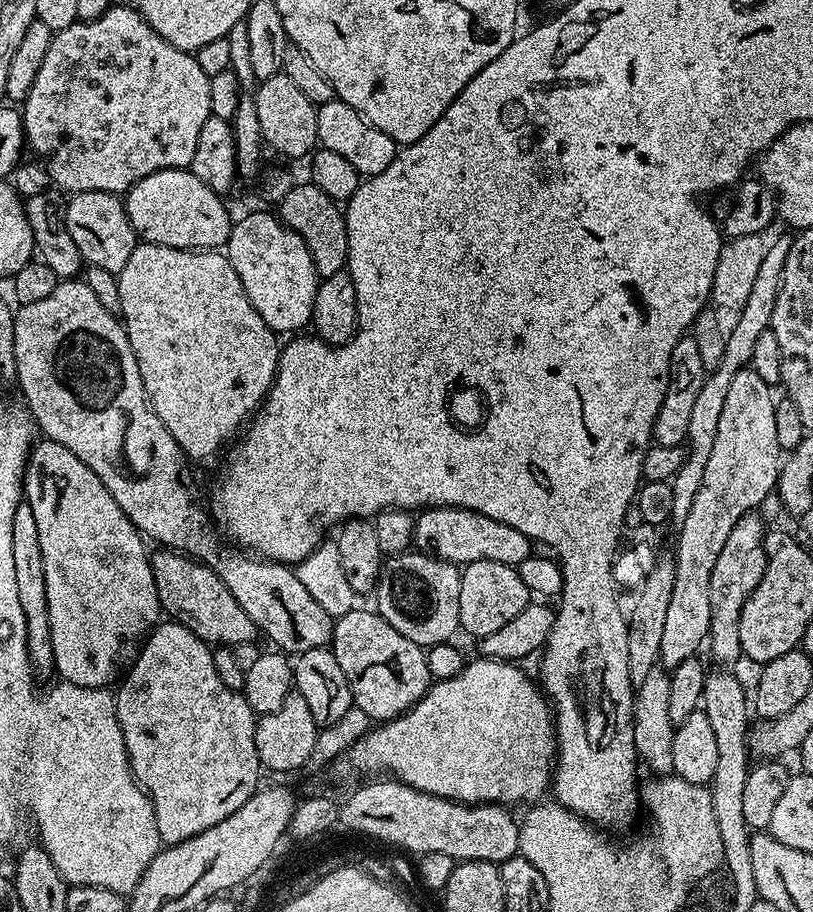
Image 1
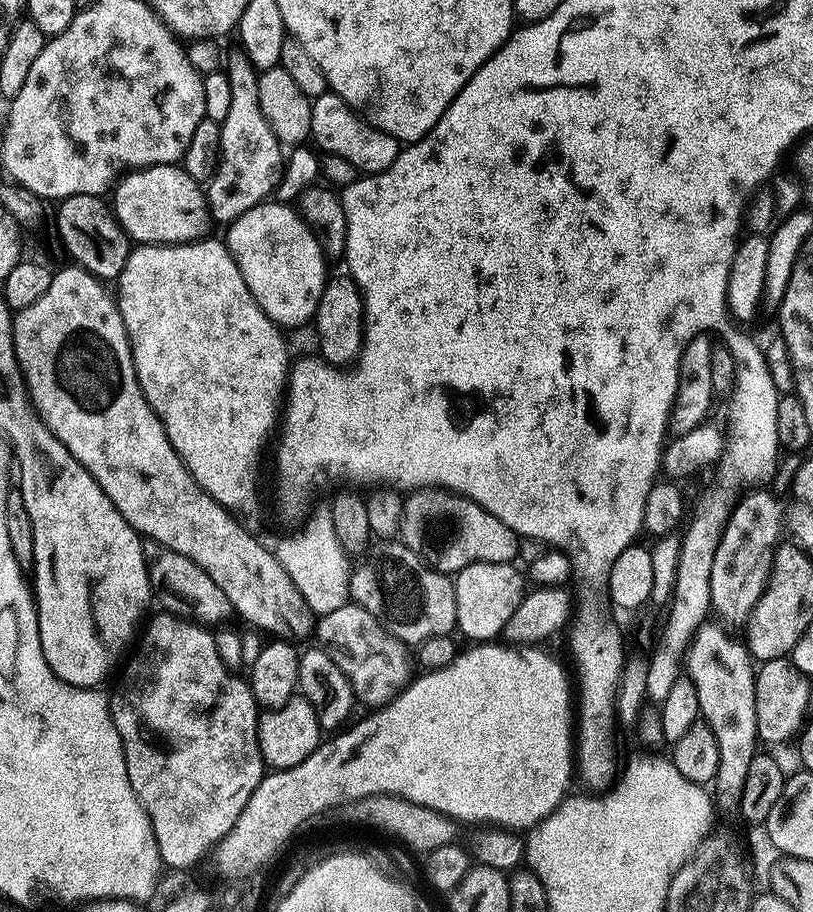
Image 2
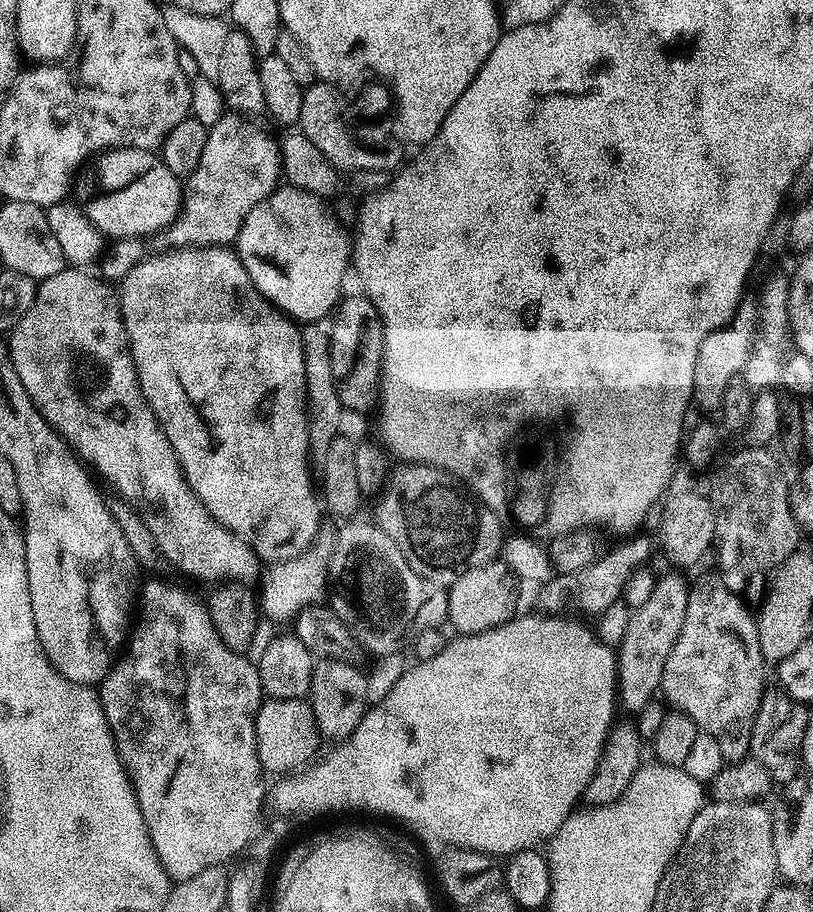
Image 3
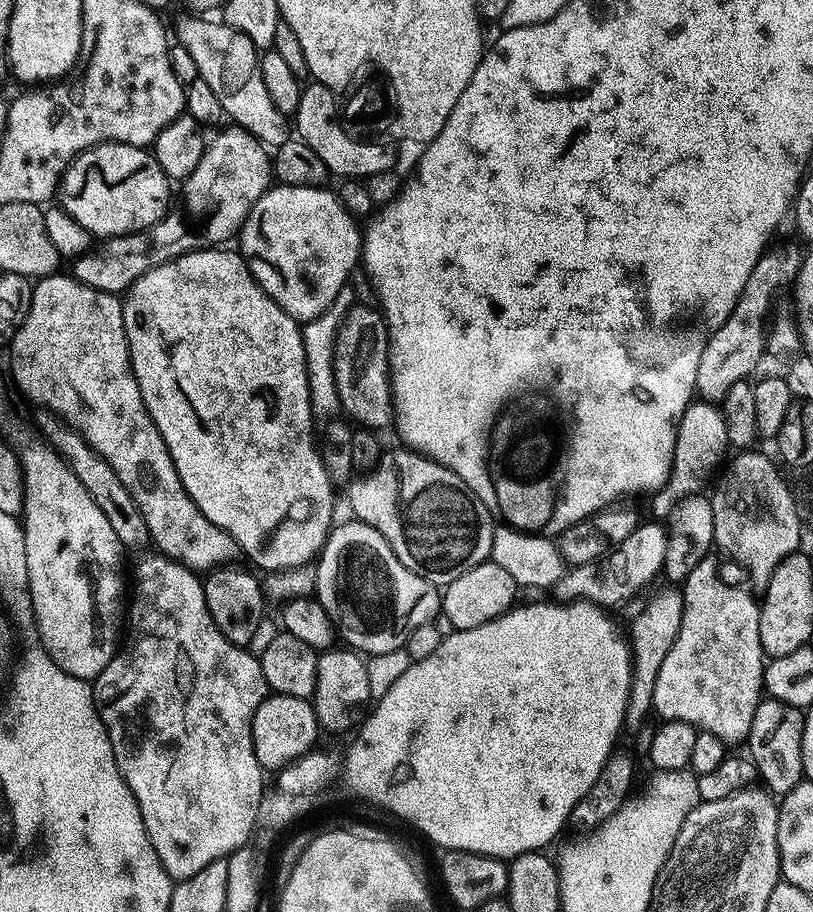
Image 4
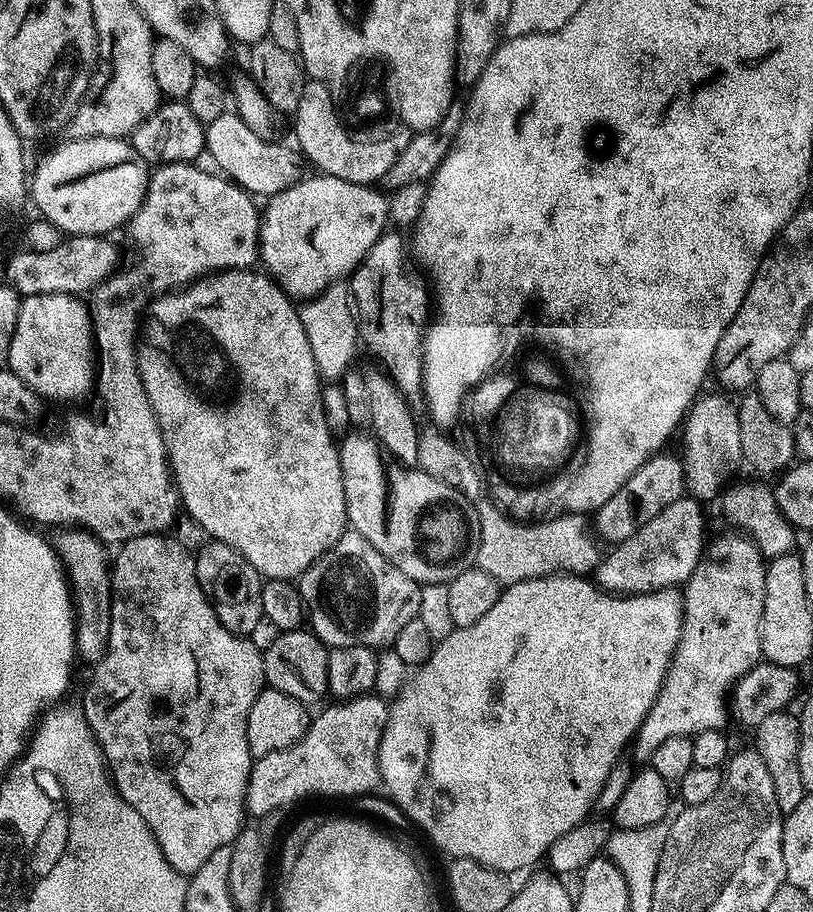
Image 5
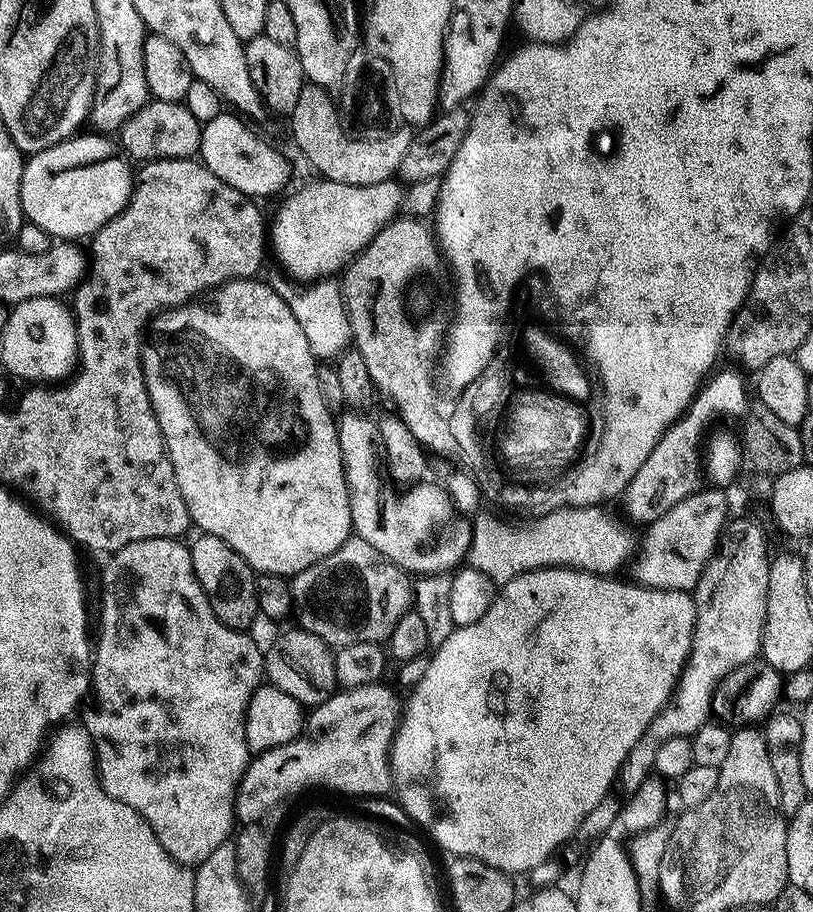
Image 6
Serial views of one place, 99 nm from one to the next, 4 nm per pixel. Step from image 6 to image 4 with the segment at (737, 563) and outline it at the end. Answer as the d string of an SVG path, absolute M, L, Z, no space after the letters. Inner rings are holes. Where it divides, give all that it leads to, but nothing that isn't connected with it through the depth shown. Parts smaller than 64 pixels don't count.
M712 554L705 556L682 581L682 622L678 638L674 638L674 646L670 646L670 654L666 654L658 670L658 678L654 682L652 707L655 715L660 715L661 721L675 717L701 732L714 734L725 742L744 742L748 738L750 722L754 722L754 710L760 705L764 692L766 657L760 641L760 604L757 597L755 600L746 589L739 588L736 584L727 584L716 573L714 557Z

